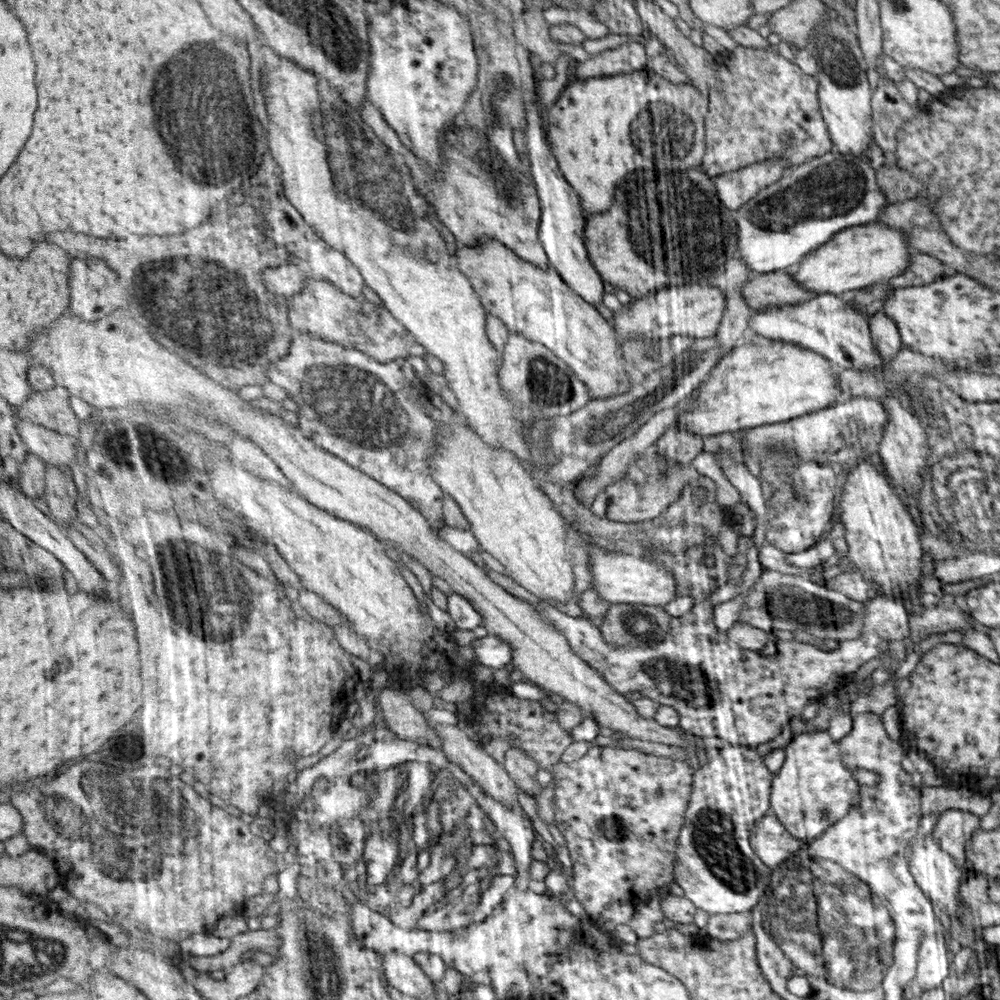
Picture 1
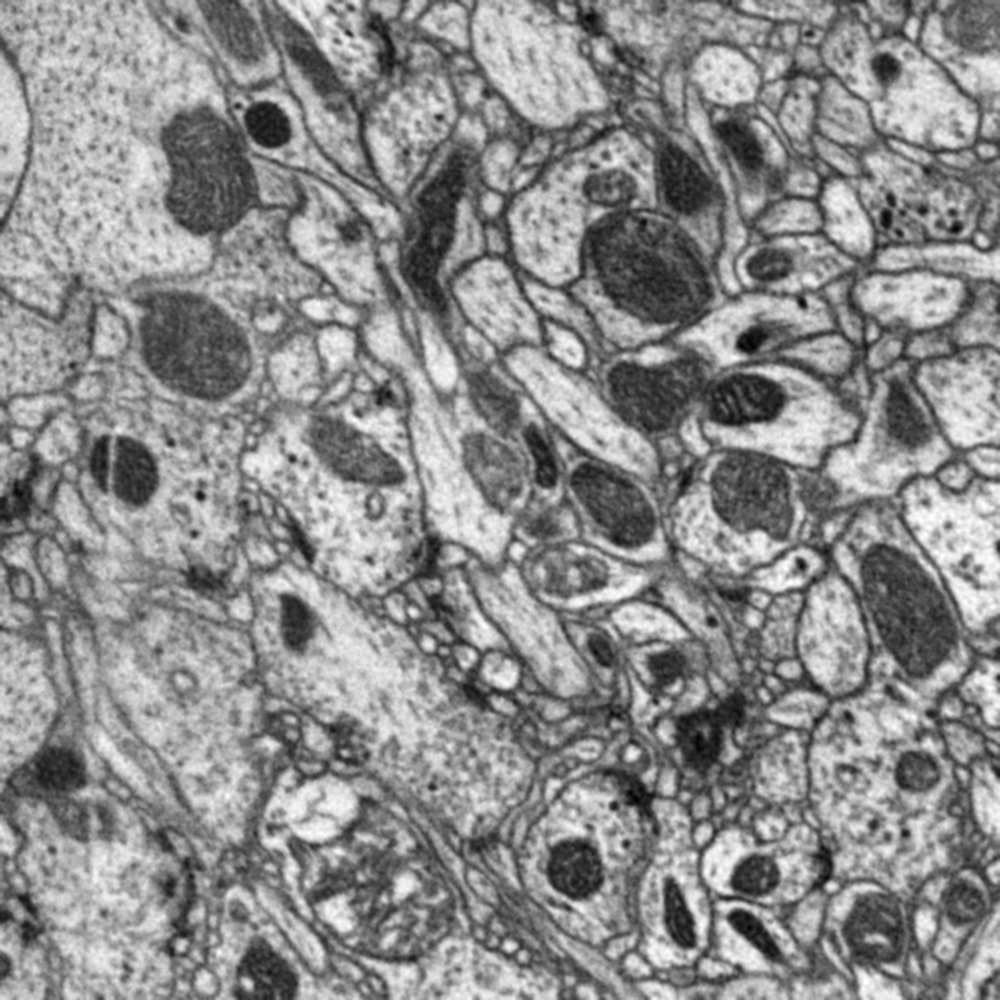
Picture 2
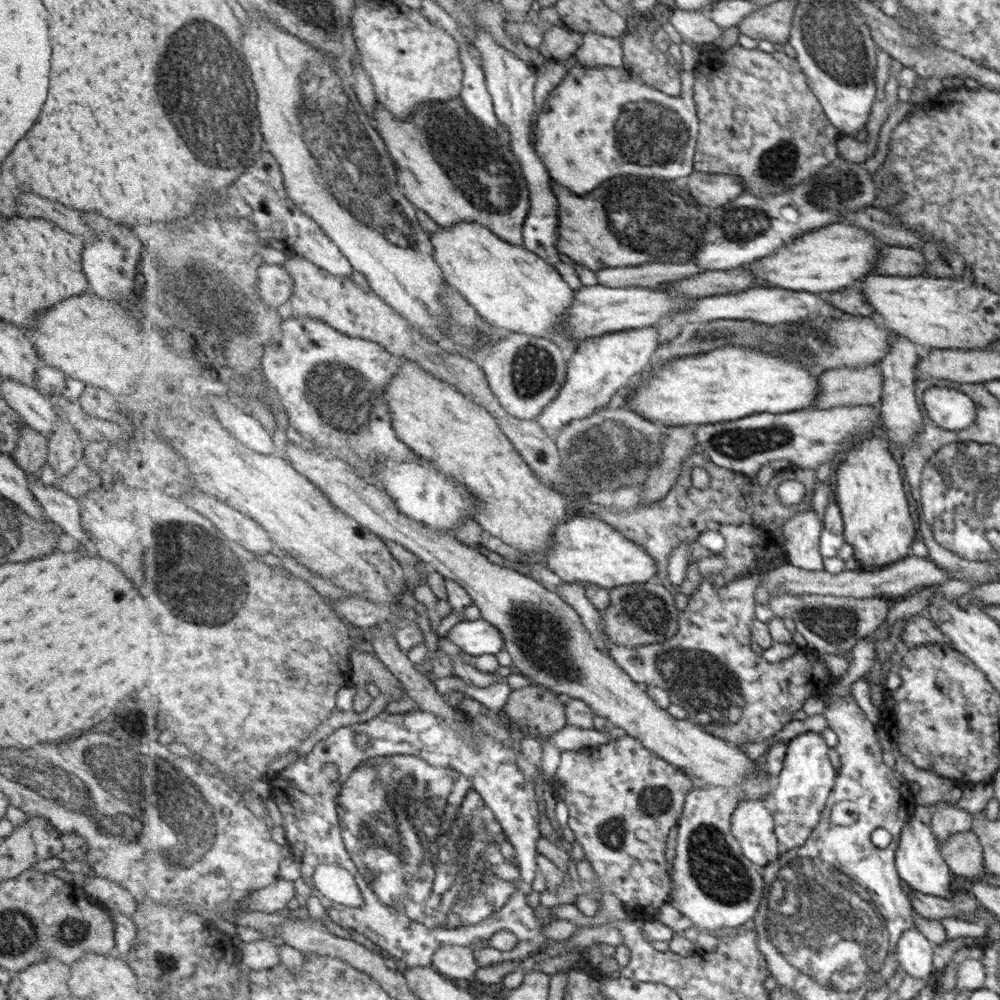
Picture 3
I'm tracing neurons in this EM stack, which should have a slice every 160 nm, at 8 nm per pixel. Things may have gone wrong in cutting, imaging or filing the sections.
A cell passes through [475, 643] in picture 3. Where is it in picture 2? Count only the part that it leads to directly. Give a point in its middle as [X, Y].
[500, 671]

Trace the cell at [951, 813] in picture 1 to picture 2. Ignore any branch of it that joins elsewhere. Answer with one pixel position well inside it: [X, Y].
[867, 924]

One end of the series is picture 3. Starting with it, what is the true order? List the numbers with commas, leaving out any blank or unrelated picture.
3, 1, 2

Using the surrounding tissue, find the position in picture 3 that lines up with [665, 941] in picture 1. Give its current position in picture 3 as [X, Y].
[664, 956]

